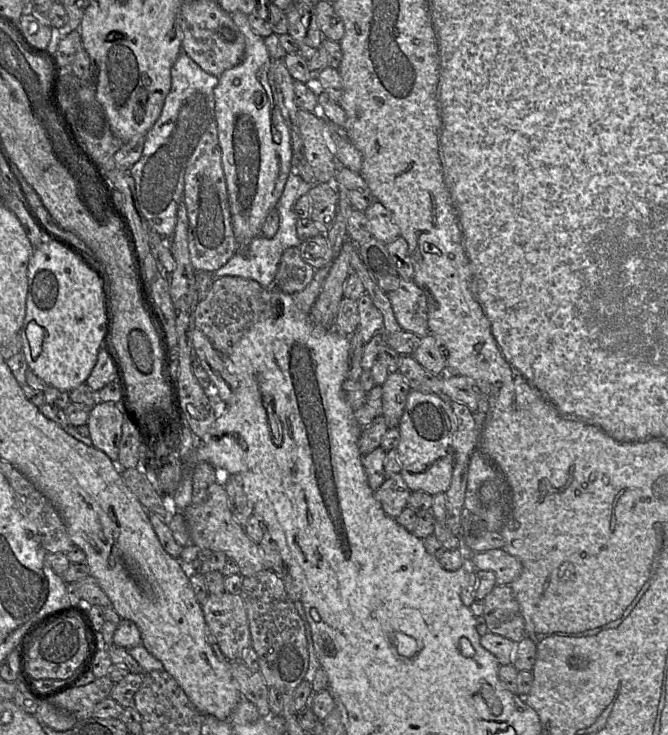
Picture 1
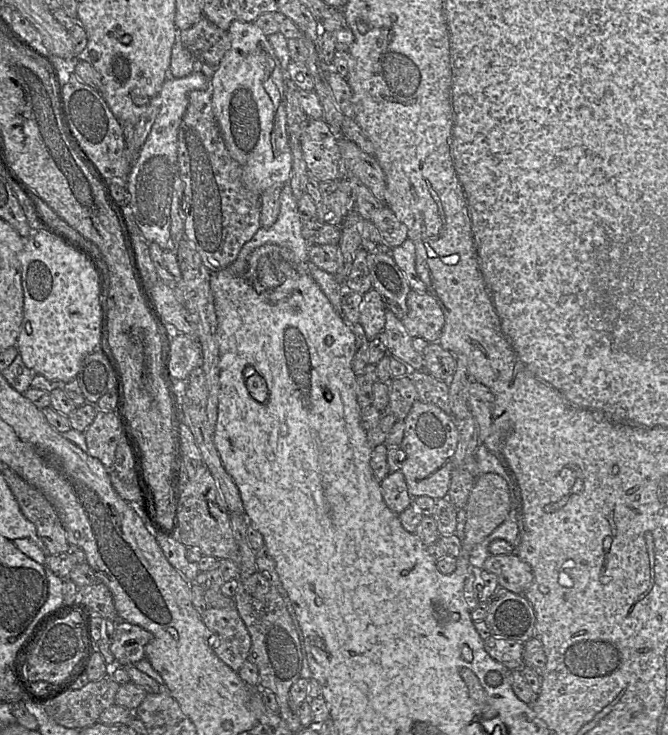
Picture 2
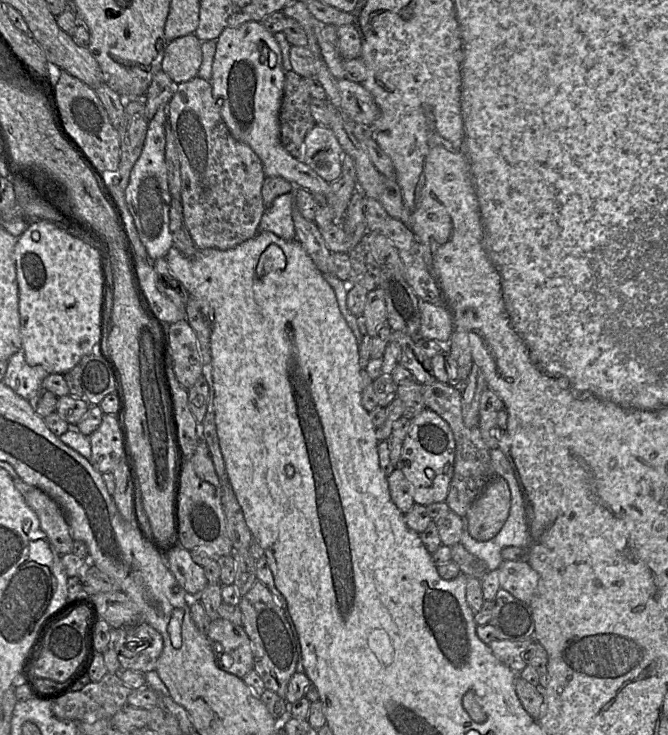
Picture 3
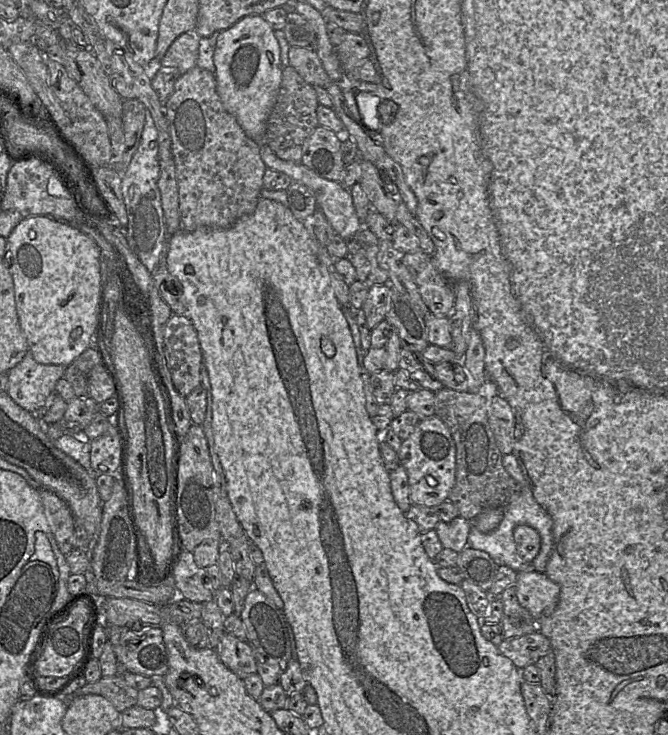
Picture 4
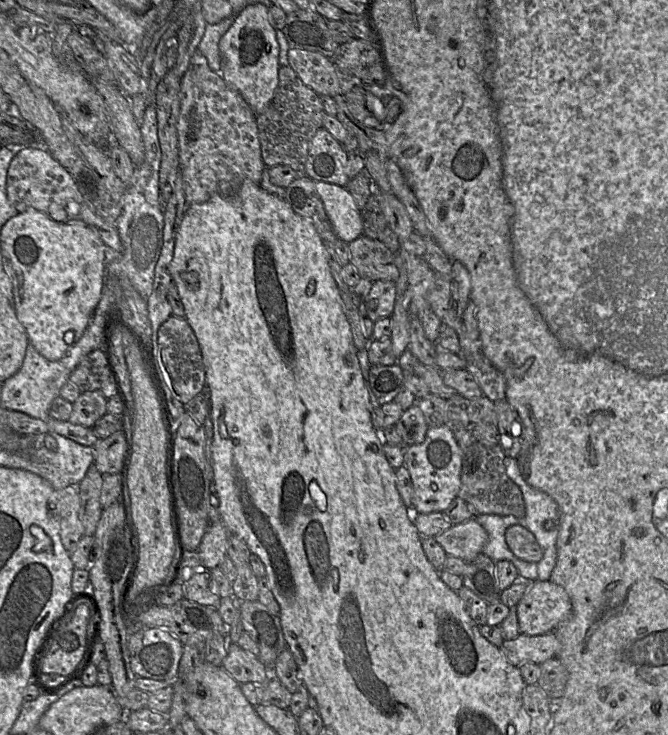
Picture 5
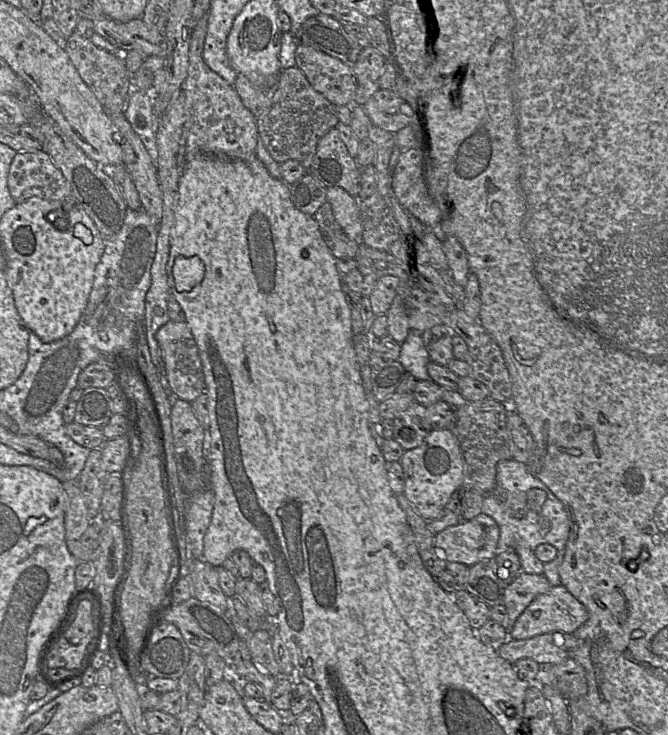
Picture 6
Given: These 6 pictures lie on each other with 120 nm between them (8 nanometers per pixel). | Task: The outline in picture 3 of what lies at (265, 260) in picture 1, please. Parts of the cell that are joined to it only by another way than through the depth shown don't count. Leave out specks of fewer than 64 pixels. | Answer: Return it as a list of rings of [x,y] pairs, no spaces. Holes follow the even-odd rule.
[[[294,191],[278,196],[262,215],[258,231],[269,231],[284,240],[296,239],[292,218]]]

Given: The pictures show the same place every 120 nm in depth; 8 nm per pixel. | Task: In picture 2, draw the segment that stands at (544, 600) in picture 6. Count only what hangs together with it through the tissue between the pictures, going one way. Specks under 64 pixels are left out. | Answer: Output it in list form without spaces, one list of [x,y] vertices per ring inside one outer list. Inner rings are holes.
[[[515,553],[511,555],[490,555],[483,564],[483,570],[494,573],[498,584],[516,594],[523,594],[533,582],[530,565]]]

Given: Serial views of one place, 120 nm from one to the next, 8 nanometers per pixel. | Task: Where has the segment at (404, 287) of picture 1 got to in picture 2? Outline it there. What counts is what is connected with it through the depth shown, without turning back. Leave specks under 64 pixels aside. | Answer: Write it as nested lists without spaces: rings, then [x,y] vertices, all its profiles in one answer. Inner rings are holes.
[[[411,290],[407,296],[408,312],[401,322],[412,338],[421,337],[429,343],[438,342],[445,323],[438,302],[427,292]]]

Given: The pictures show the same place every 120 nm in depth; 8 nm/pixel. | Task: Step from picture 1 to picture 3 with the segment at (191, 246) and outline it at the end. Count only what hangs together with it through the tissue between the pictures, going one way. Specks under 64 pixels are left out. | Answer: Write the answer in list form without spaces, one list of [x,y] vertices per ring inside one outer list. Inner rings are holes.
[[[197,76],[187,82],[182,82],[176,85],[176,91],[171,100],[168,102],[168,121],[170,122],[173,131],[175,144],[180,158],[180,171],[182,180],[181,200],[183,205],[184,220],[197,248],[199,250],[209,248],[228,250],[254,237],[259,232],[258,226],[266,209],[262,198],[262,185],[266,178],[263,165],[258,156],[247,144],[236,140],[229,132],[213,98],[211,82]]]

